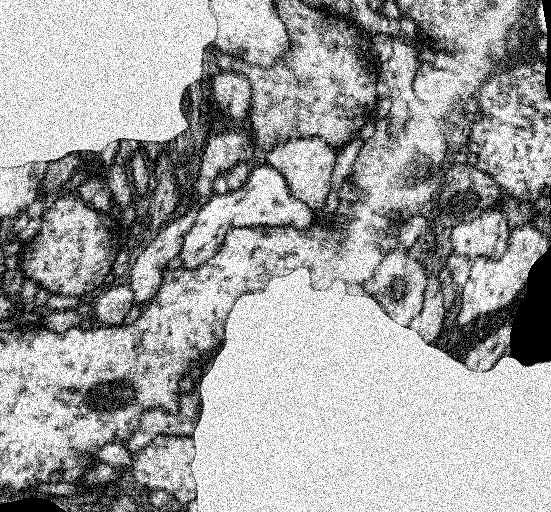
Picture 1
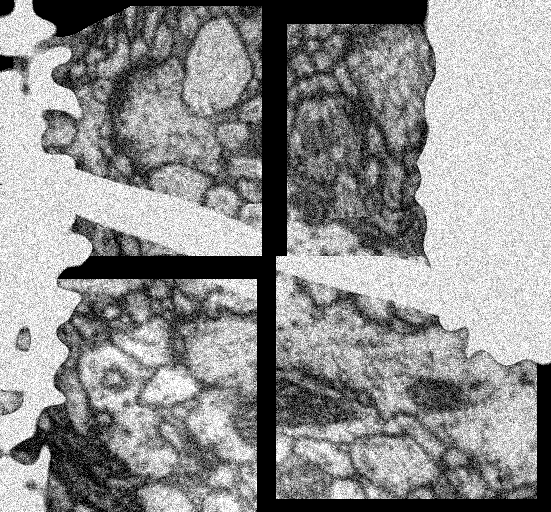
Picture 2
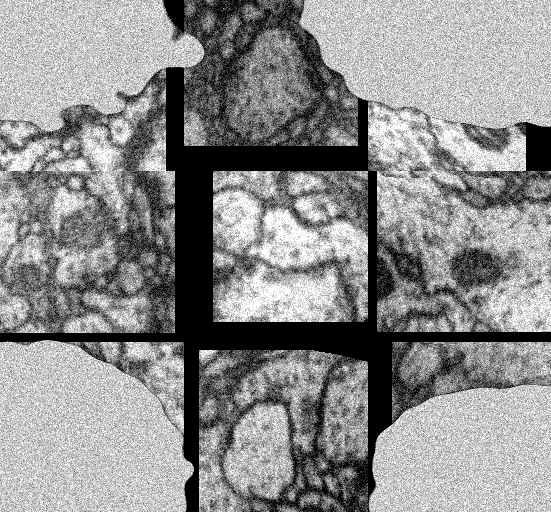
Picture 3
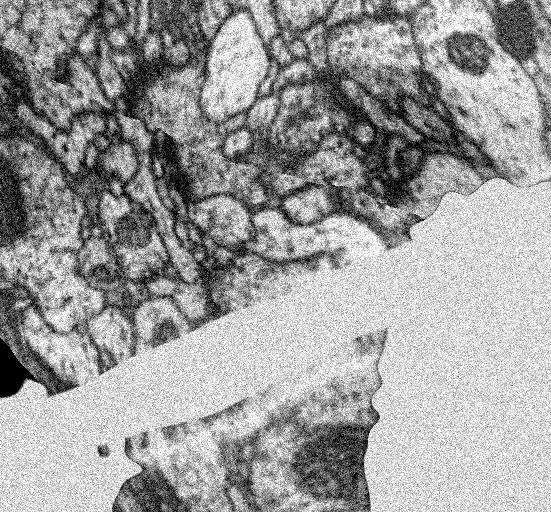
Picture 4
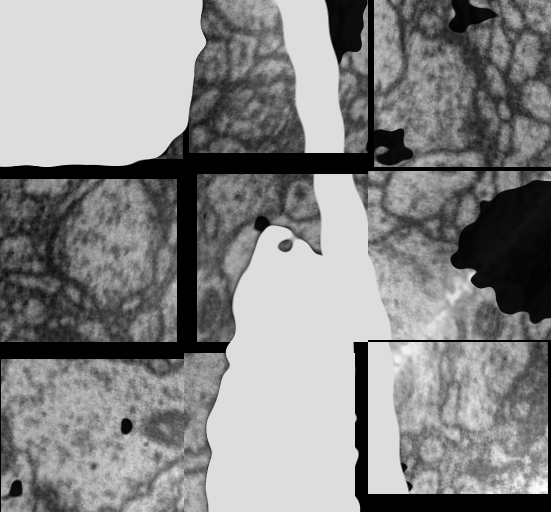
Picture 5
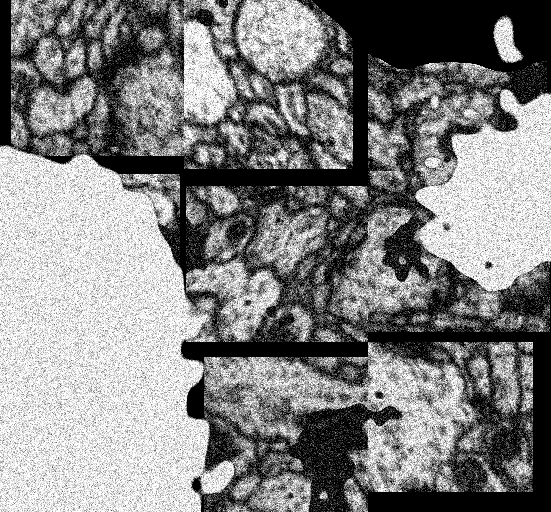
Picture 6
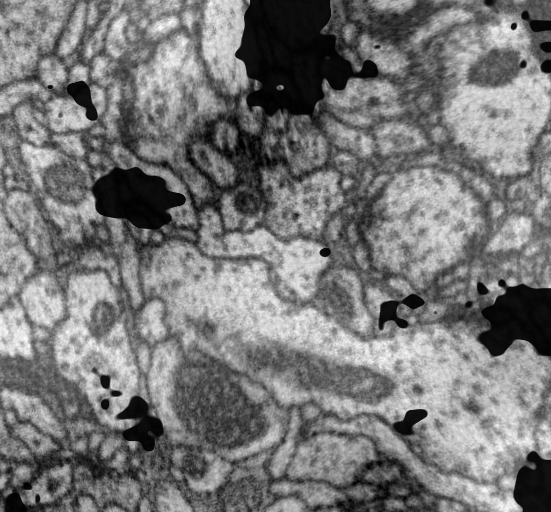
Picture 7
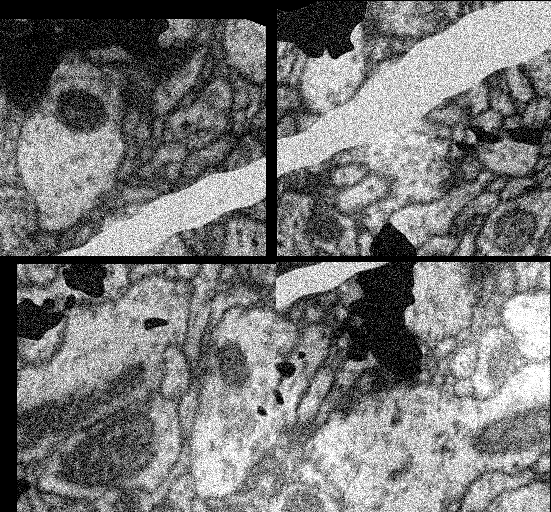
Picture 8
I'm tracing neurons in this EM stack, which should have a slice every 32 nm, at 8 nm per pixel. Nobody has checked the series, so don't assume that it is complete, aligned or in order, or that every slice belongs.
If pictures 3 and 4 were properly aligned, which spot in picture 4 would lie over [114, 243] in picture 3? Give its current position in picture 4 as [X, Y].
[162, 238]

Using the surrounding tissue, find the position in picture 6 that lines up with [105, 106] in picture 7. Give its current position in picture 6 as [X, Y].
[94, 106]

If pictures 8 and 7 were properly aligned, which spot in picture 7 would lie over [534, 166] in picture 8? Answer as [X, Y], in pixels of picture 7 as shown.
[52, 123]

